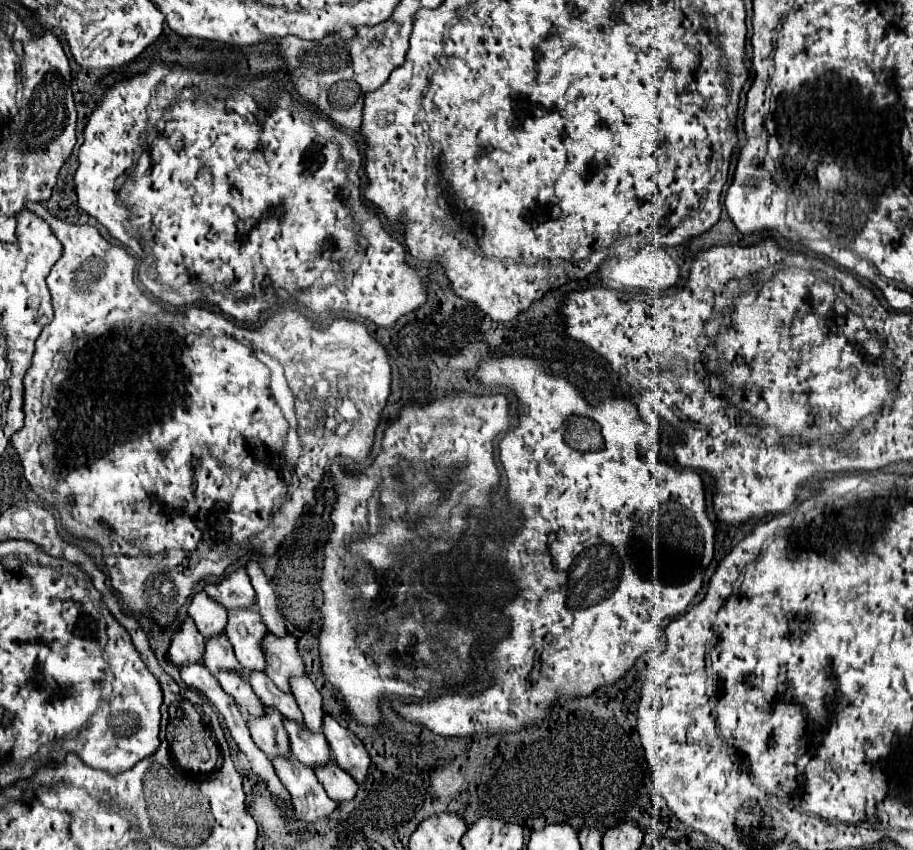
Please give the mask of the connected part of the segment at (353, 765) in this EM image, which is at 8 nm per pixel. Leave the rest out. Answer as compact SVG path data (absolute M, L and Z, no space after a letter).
M327 713L323 717L323 733L333 751L333 759L343 769L347 769L347 773L351 777L355 777L357 783L361 783L367 777L367 767L369 767L369 755L367 755L363 743L349 729L341 727Z

